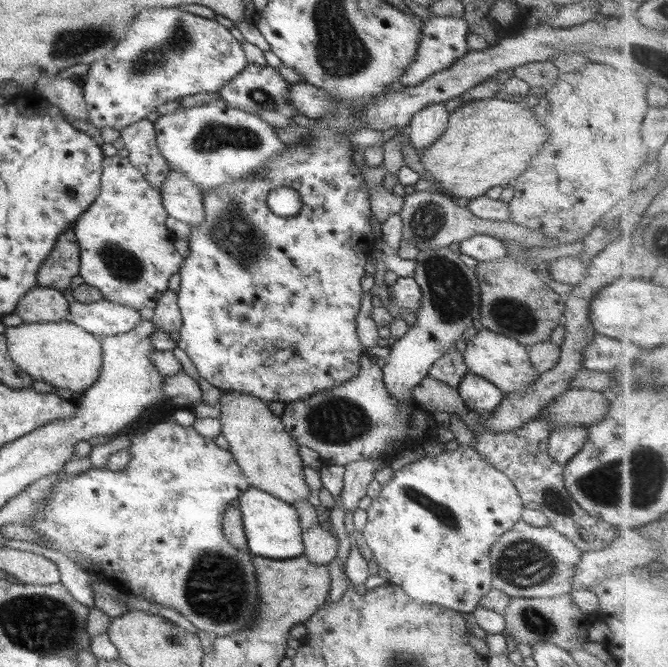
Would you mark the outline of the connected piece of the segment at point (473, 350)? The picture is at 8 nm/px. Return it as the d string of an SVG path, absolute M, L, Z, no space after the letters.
M488 329L478 331L476 336L466 341L466 349L462 352L462 356L469 372L486 378L504 394L520 391L540 378L540 374L534 370L530 362L527 345Z

